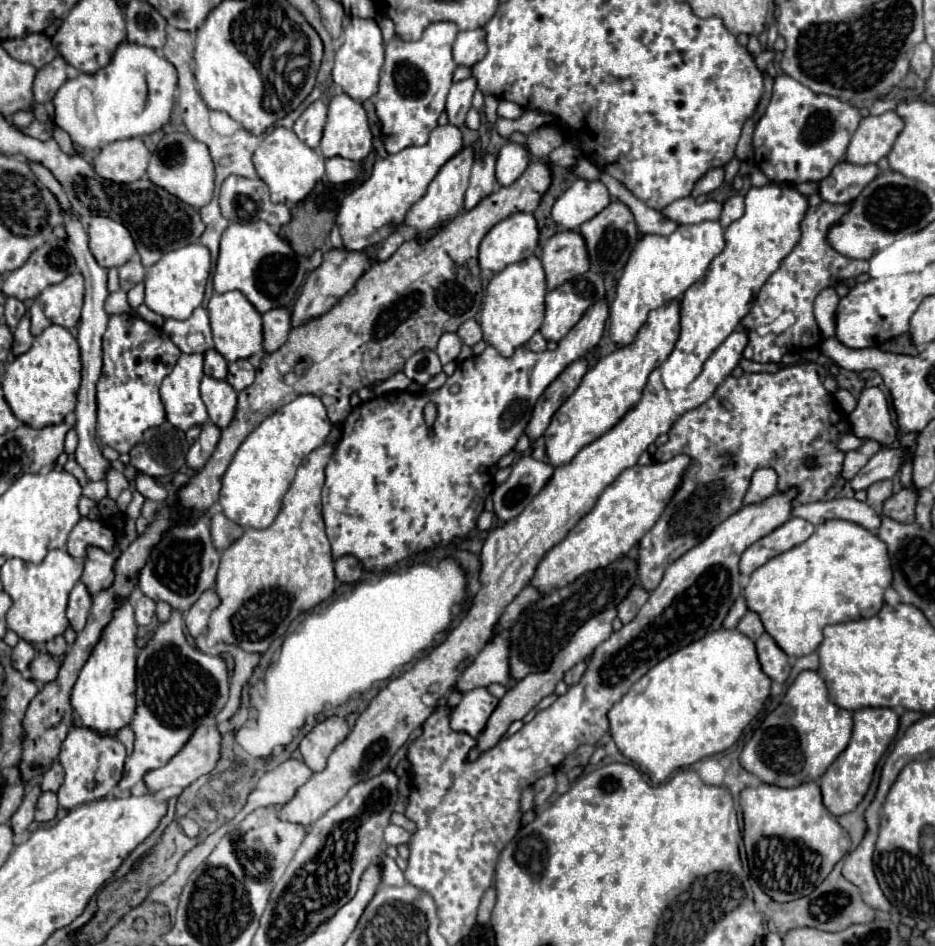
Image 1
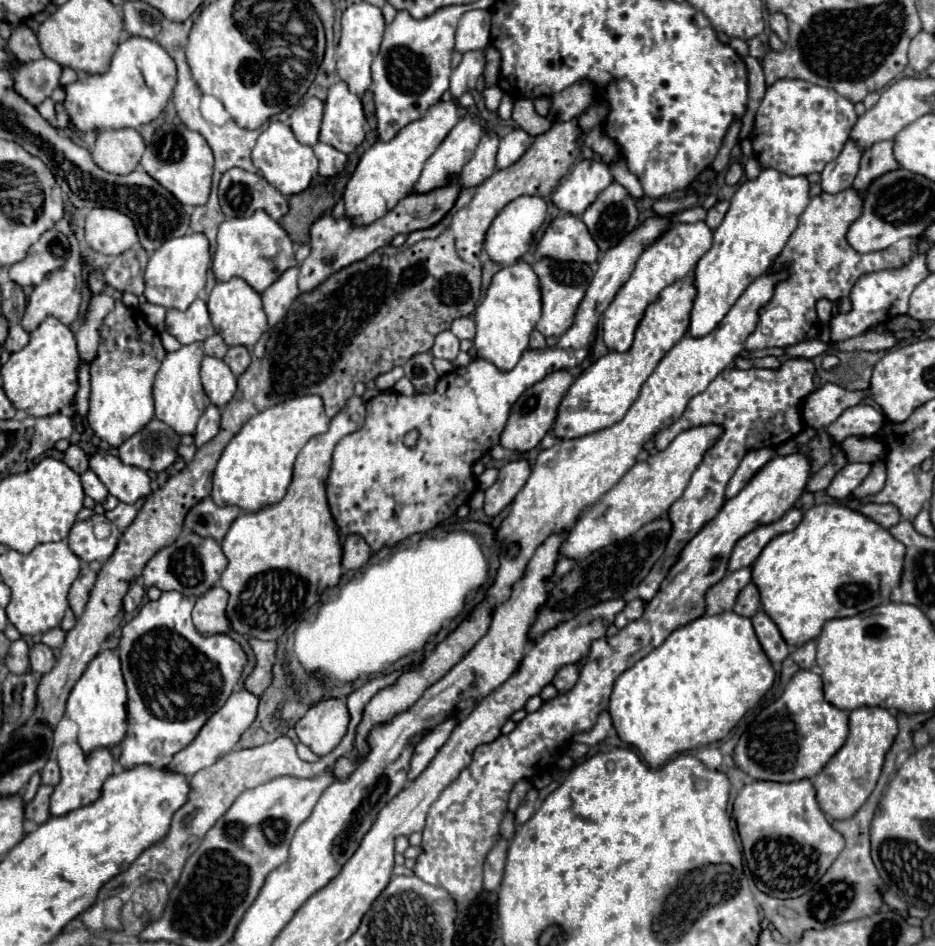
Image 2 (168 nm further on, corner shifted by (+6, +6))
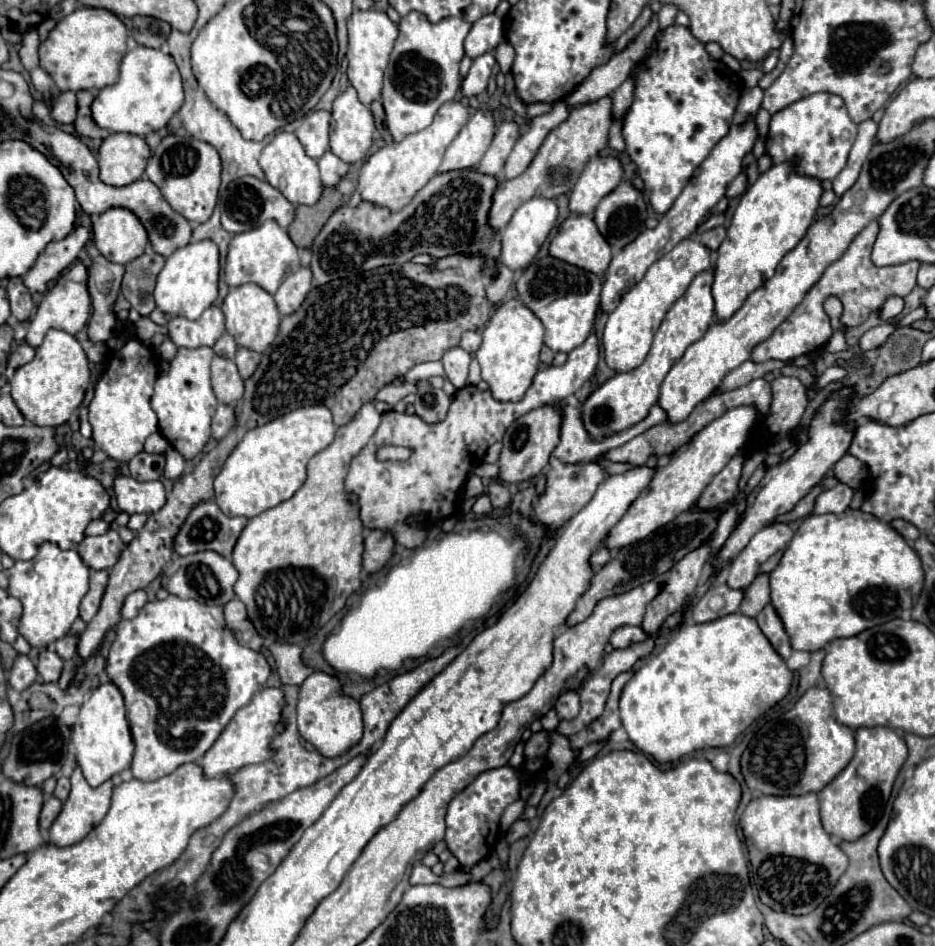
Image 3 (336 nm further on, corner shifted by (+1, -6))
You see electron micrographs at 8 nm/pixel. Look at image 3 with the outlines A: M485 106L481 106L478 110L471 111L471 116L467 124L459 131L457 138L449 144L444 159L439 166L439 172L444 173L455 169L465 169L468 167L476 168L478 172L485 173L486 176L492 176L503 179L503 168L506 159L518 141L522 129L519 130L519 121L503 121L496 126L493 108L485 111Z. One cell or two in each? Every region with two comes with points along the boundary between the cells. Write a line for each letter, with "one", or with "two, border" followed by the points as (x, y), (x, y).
A: two, border (498, 126), (488, 147), (476, 168)

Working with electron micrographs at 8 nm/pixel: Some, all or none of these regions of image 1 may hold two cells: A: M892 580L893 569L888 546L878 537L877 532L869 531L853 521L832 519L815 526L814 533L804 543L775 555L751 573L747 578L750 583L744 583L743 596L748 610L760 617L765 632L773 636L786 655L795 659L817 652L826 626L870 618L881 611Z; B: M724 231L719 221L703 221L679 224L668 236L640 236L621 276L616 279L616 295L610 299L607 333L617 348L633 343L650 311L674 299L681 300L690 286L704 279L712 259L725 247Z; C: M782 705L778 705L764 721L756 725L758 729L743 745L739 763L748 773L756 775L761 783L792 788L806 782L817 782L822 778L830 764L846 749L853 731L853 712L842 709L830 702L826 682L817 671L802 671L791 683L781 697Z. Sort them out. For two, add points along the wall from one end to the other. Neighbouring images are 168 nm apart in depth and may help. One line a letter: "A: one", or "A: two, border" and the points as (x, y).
A: one
B: one
C: one

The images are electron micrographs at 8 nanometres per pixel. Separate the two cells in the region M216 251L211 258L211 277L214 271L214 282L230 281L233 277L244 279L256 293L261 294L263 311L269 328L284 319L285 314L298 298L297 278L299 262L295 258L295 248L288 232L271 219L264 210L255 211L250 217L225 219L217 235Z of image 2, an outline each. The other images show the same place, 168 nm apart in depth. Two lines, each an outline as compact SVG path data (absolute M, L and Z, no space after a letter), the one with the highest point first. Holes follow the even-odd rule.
M264 210L255 211L250 217L225 219L217 235L216 251L211 258L211 277L214 282L230 281L233 277L244 279L258 294L264 293L269 285L293 266L299 266L295 258L295 248L288 232L271 219Z
M293 266L261 294L263 311L267 317L269 328L284 319L292 302L298 298L298 295L301 295L297 284L298 276L299 266Z

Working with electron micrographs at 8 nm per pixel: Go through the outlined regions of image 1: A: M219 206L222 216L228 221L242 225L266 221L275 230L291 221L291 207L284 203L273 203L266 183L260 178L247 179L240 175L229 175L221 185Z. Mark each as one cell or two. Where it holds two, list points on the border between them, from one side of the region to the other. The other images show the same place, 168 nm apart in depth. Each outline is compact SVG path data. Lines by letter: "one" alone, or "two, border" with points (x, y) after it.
A: one

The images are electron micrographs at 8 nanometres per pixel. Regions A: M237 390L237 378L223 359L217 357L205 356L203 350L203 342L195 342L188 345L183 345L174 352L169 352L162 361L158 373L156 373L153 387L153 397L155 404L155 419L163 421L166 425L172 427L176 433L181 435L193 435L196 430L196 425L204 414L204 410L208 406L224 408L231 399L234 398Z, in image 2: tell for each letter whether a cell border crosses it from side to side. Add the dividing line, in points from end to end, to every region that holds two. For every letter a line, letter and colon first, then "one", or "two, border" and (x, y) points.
A: two, border (204, 355), (201, 358), (198, 373), (203, 390), (211, 403)

